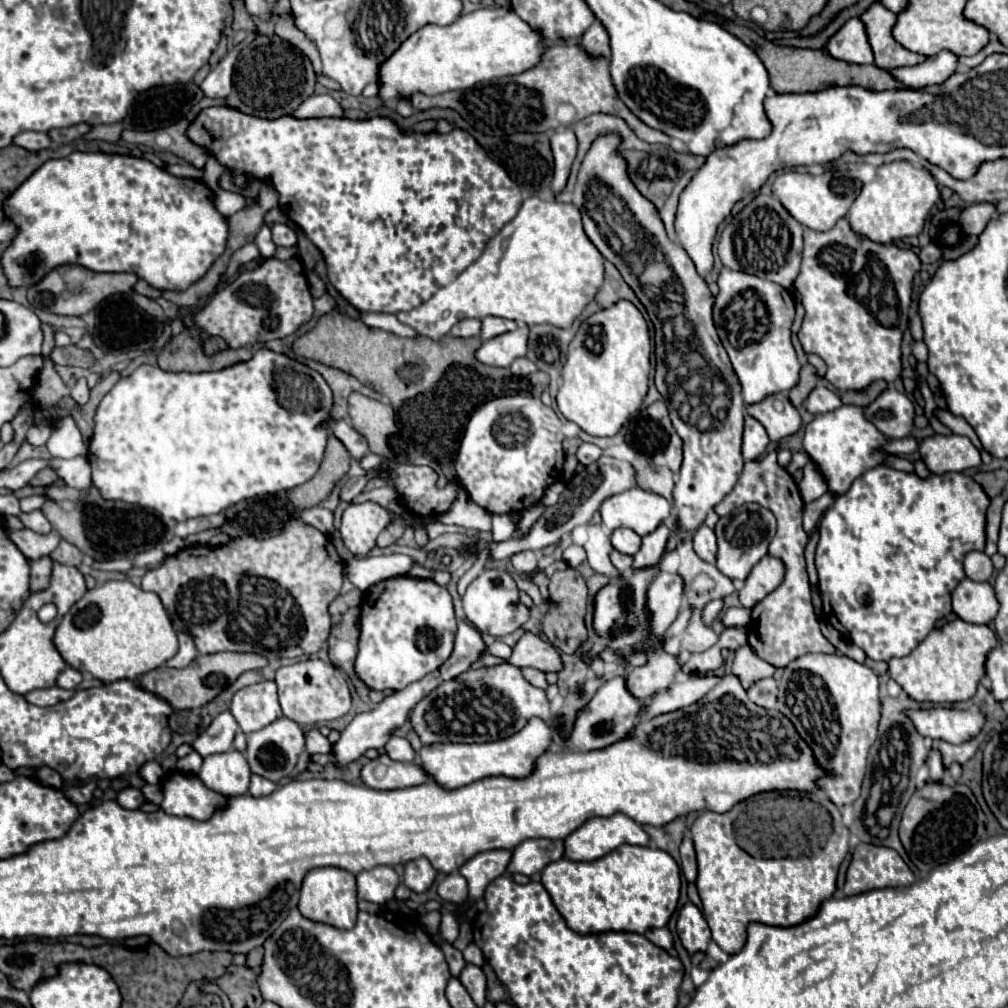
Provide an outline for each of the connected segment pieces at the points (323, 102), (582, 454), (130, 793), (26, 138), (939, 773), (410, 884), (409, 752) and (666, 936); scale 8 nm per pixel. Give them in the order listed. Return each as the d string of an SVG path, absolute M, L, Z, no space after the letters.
M329 94L307 98L295 110L295 118L299 118L299 120L305 120L305 118L339 118L339 116L343 116L343 110Z
M581 444L579 450L577 450L577 458L579 458L579 462L585 464L585 466L589 466L591 460L597 460L601 454L603 454L601 448L597 448L595 444Z
M125 788L119 792L117 802L129 810L135 810L135 808L141 808L145 804L145 796L137 788Z
M25 132L15 138L15 144L21 148L27 148L31 152L39 152L43 148L49 148L51 138L47 132Z
M931 750L929 752L929 760L927 760L927 766L931 770L931 780L933 782L941 782L943 780L943 762L941 762L941 754L937 750Z
M417 858L417 860L405 864L403 884L405 884L409 890L421 894L421 892L425 892L425 890L433 884L435 876L437 876L437 872L433 870L431 862L429 862L427 858Z
M393 736L389 738L389 742L385 744L385 750L387 750L387 756L391 760L397 760L397 762L417 762L417 752L411 748L411 744L401 738L401 736Z
M653 928L653 930L647 930L645 932L645 938L651 940L655 946L663 948L663 950L669 950L673 946L673 936L669 932L669 928Z

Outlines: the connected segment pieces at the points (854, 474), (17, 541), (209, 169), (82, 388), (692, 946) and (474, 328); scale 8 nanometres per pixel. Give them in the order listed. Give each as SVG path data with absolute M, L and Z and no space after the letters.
M841 406L827 414L817 414L813 422L805 428L803 448L809 454L809 458L819 466L821 476L827 482L827 492L833 498L839 498L845 494L851 484L863 476L867 470L885 464L887 454L883 452L883 446L887 444L887 436L881 434L873 422L865 418L865 412L857 406Z
M29 528L9 530L9 538L31 560L39 560L39 558L51 554L61 540L61 536L55 530L51 530L47 536L41 536Z
M211 156L211 158L207 160L203 180L205 180L205 184L207 184L213 192L217 192L217 180L219 180L219 176L221 176L225 170L227 170L227 168L225 168L215 156Z
M79 378L79 380L77 380L77 384L69 390L69 396L73 396L79 406L83 406L83 404L89 400L89 388L87 388L85 378Z
M687 902L679 910L677 934L689 954L707 950L707 944L711 942L711 932L709 932L709 926L707 926L701 910L693 902Z
M461 320L457 322L457 326L453 326L451 336L471 338L471 336L479 336L479 330L481 330L481 320Z

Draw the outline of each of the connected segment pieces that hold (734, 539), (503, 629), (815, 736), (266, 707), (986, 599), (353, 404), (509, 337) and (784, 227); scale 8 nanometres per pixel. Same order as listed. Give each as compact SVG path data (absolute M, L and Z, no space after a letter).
M745 504L733 510L729 516L719 518L715 526L715 534L717 534L717 544L719 544L717 568L731 580L745 580L751 568L769 552L769 544L775 536L775 516L771 510L763 506Z
M485 570L479 578L475 578L463 596L463 608L467 620L477 630L481 630L483 634L491 634L495 638L515 632L529 620L529 608L521 604L519 588L515 580L511 578L509 572L501 572L501 570Z
M841 654L799 656L781 670L777 710L793 722L799 736L809 744L815 762L823 770L823 776L815 782L817 788L823 790L835 806L853 804L861 792L861 780L865 774L867 752L877 738L877 724L879 724L879 712L881 712L877 674L871 668L867 668L865 664L859 664L853 658L847 658Z
M259 682L239 690L231 702L231 714L245 734L257 732L283 716L275 682Z
M963 578L953 590L953 612L965 622L989 624L997 616L997 598L987 582Z
M353 392L349 396L349 416L353 428L367 440L373 454L389 454L389 438L397 432L395 412L377 400Z
M521 324L521 328L509 334L491 338L489 342L483 342L483 346L477 350L477 360L487 366L509 368L515 358L523 358L527 354L527 336L529 328Z
M759 194L751 204L731 218L719 238L717 250L725 268L771 280L783 288L793 288L801 268L803 226L781 206L777 198Z

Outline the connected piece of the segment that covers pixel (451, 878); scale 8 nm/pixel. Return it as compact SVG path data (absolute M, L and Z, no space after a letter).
M459 872L447 874L445 880L437 886L437 892L445 902L459 904L459 902L467 900L467 892L469 892L467 890L467 880Z

